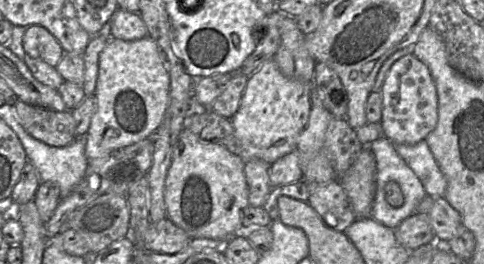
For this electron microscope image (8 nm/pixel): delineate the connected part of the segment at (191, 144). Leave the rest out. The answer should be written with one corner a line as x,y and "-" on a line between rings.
184,128
173,148
172,163
165,181
167,217
182,228
191,239
209,238
227,242
243,231
242,213
249,206
249,190
244,174
245,162
226,147
201,140

